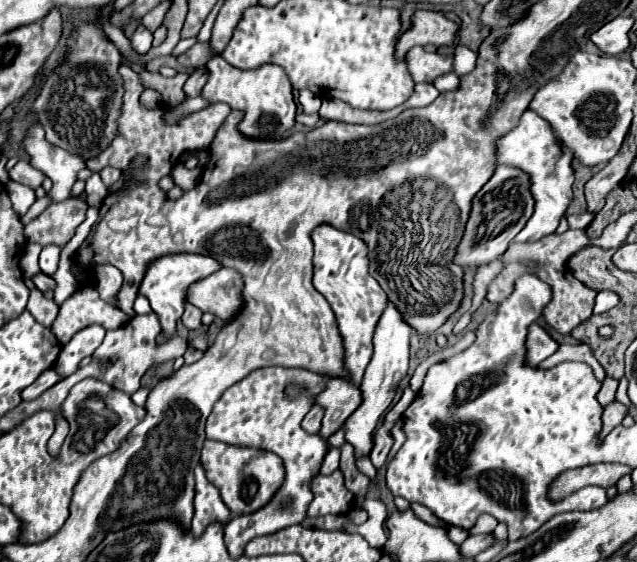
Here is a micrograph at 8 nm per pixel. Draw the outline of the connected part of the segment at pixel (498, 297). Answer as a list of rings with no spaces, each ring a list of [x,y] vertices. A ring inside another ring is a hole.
[[[567,230],[563,234],[549,234],[545,236],[543,240],[537,240],[537,242],[511,242],[511,246],[507,248],[507,252],[501,256],[501,262],[507,264],[501,274],[489,284],[489,292],[487,292],[487,300],[495,306],[499,306],[507,296],[511,296],[513,292],[513,286],[515,286],[515,280],[519,276],[523,276],[523,272],[531,272],[531,274],[537,274],[541,276],[543,282],[547,282],[549,286],[553,286],[553,298],[549,302],[549,316],[543,316],[545,322],[555,328],[557,332],[561,334],[569,334],[575,326],[579,326],[581,322],[585,322],[591,314],[593,314],[593,306],[595,306],[595,296],[597,292],[587,288],[583,282],[579,282],[567,268],[567,260],[571,256],[571,252],[583,248],[589,244],[589,238],[585,234],[585,230]],[[525,260],[531,260],[531,262],[537,262],[535,268],[529,268],[525,266]]]

